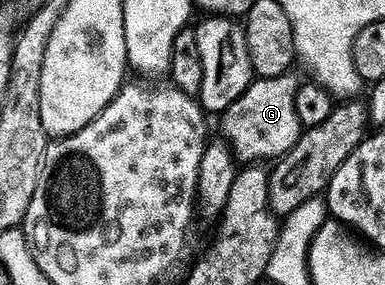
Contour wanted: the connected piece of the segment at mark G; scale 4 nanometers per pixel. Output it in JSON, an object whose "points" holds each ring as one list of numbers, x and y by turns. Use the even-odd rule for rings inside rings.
{"points":[[294,75,256,79,248,91,244,91,244,95,240,95,240,99,236,99,236,103,232,103,232,107,221,114,225,144,229,145,231,153,239,162,274,163,296,147,304,132,296,115,299,84,299,78,294,78]]}

